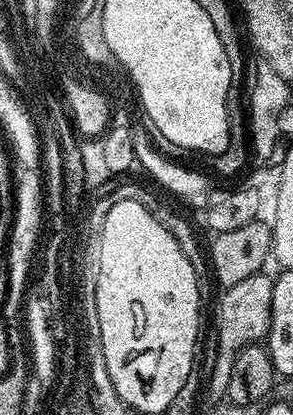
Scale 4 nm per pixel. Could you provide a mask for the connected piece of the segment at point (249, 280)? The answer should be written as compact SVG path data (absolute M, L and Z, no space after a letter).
M258 272L251 276L245 276L237 284L226 287L222 291L223 296L219 300L217 312L221 316L221 322L217 325L219 332L219 351L215 354L215 367L211 370L211 390L219 396L226 395L229 376L233 372L235 358L240 350L266 339L267 330L271 326L271 296L272 275L267 272Z

